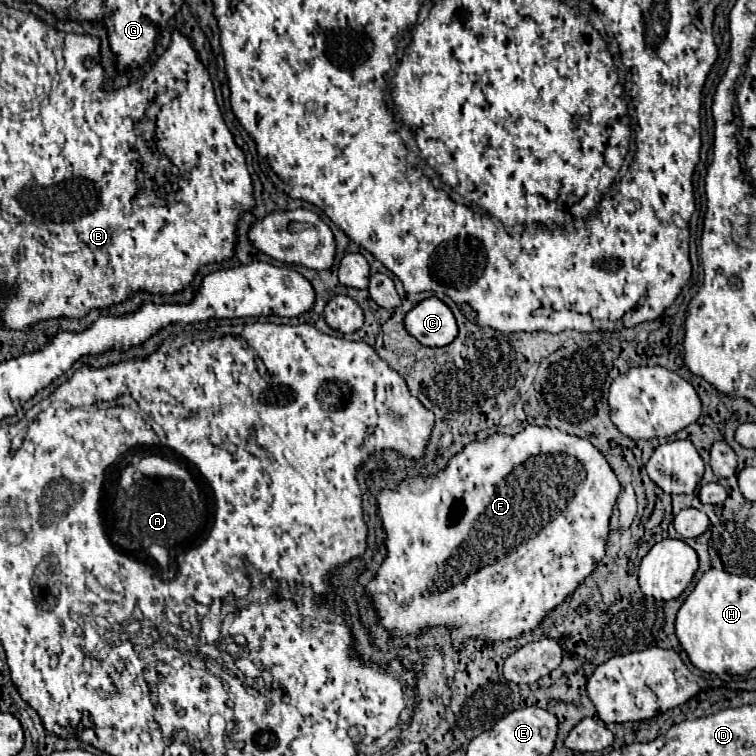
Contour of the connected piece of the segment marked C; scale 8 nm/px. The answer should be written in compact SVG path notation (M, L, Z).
M438 297L424 299L406 315L406 329L422 345L444 347L458 335L458 325L450 307Z

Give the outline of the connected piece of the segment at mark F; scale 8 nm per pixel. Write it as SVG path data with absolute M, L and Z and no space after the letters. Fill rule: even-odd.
M528 425L516 435L494 433L484 441L472 441L460 453L456 453L440 473L406 479L396 489L380 489L376 495L376 503L378 503L378 517L384 529L386 557L378 573L364 587L366 595L370 595L372 609L378 613L378 623L390 633L390 639L420 635L428 627L446 627L450 629L450 641L456 653L460 653L462 645L468 639L478 639L484 645L494 645L496 641L516 639L524 633L534 631L548 617L552 609L562 605L580 587L580 583L594 571L596 563L604 557L606 537L610 533L608 523L620 489L622 489L620 481L610 469L604 453L600 453L588 439L568 435L560 429L538 427L538 425Z

